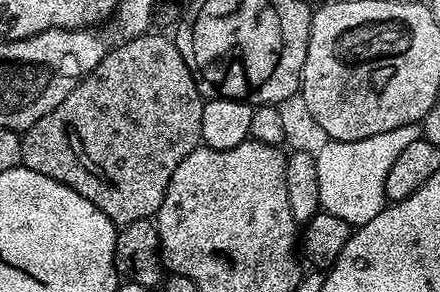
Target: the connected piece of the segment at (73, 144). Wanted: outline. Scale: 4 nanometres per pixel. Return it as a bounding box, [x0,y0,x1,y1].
[21,34,206,225]

